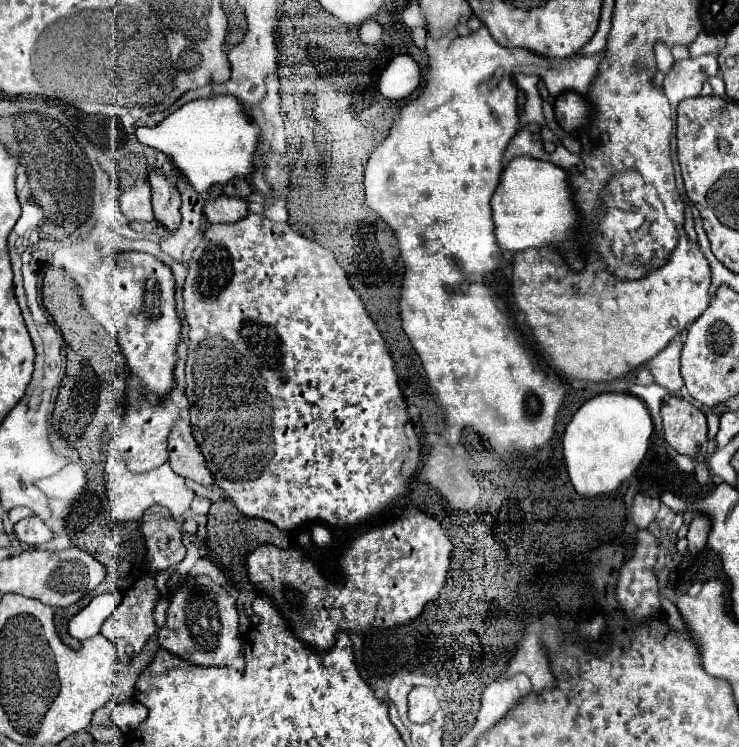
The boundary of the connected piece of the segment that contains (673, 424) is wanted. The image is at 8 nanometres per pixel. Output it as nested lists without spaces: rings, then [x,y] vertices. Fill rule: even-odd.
[[[667,396],[661,406],[665,440],[685,456],[699,462],[707,456],[707,418],[679,396]]]

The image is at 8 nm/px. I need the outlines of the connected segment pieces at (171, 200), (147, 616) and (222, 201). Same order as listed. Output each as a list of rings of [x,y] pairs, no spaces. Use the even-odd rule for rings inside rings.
[[[151,172],[149,182],[153,188],[153,212],[155,220],[167,230],[177,230],[181,224],[181,194],[179,190],[161,174]]]
[[[145,576],[145,578],[137,580],[135,586],[125,592],[125,596],[119,602],[119,606],[115,608],[115,612],[105,620],[101,632],[103,632],[105,638],[109,638],[115,644],[117,658],[121,662],[129,662],[131,656],[137,656],[143,650],[149,636],[157,632],[157,624],[153,620],[153,608],[155,608],[157,602],[159,602],[159,592],[155,588],[155,578]]]
[[[219,196],[215,200],[209,200],[203,208],[205,216],[209,222],[223,222],[231,224],[247,216],[247,202],[241,198],[229,198],[229,196]]]

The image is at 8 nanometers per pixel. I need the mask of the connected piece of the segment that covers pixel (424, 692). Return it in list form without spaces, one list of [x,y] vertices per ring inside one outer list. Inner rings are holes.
[[[413,688],[409,692],[409,720],[423,724],[433,718],[433,714],[439,710],[439,702],[429,688]]]

